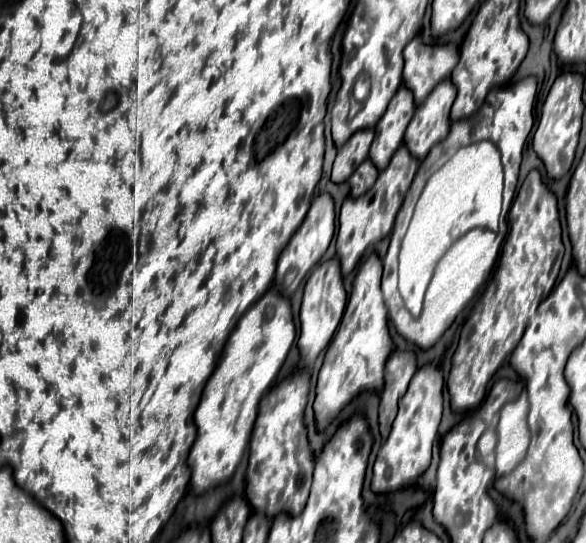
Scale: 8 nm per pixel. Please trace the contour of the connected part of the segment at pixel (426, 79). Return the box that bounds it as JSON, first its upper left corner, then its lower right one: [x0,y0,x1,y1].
[403,37,459,105]

